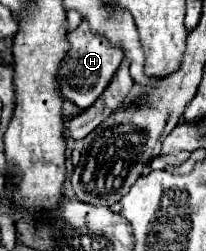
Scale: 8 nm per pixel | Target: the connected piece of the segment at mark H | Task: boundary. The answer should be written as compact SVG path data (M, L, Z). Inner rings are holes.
M85 19L81 21L81 25L75 31L69 33L69 43L71 43L71 49L59 69L59 85L61 85L61 93L65 99L69 99L77 107L85 109L85 107L93 105L95 99L105 91L105 87L113 79L113 75L119 69L125 55L123 55L121 47L109 43L109 39L91 33L89 23Z

